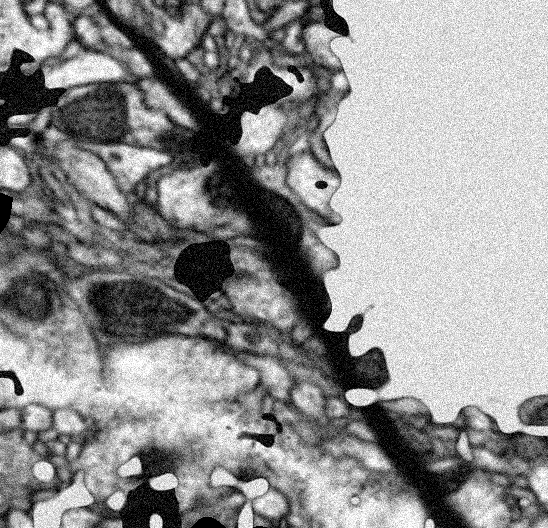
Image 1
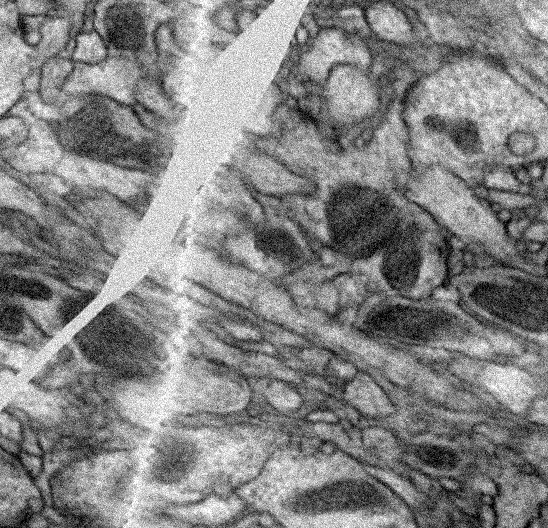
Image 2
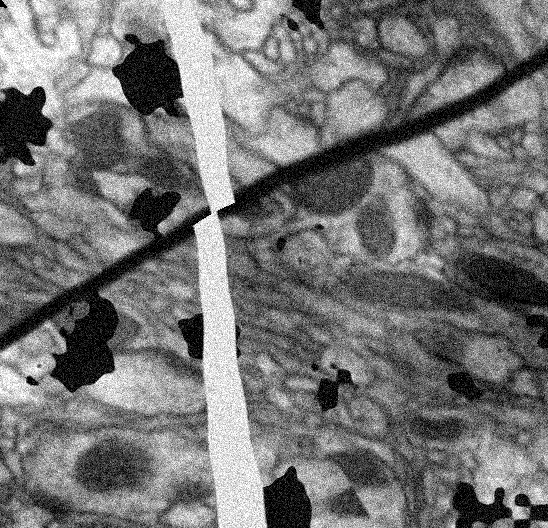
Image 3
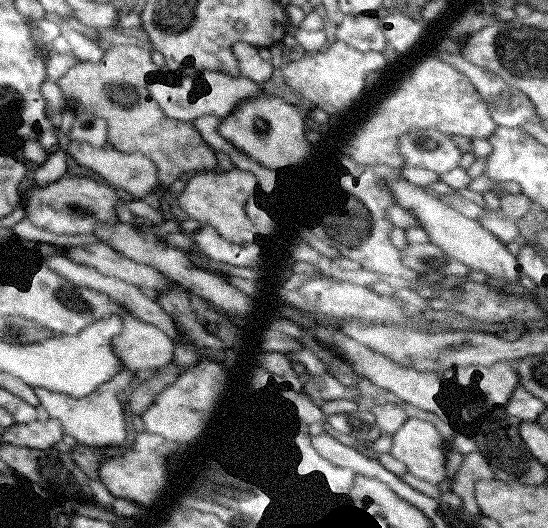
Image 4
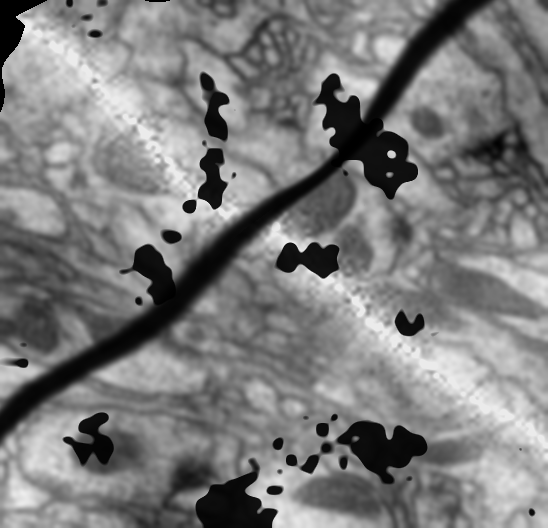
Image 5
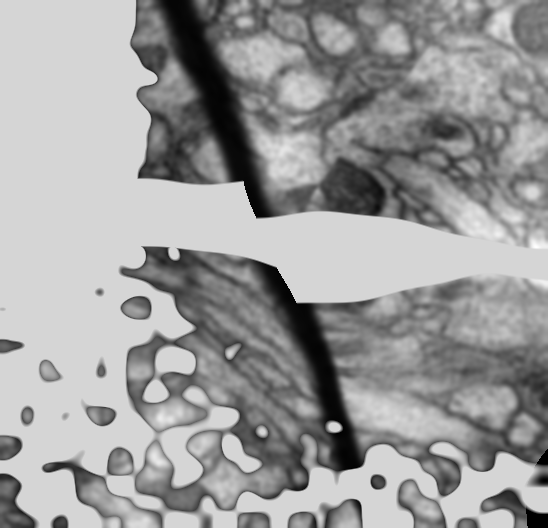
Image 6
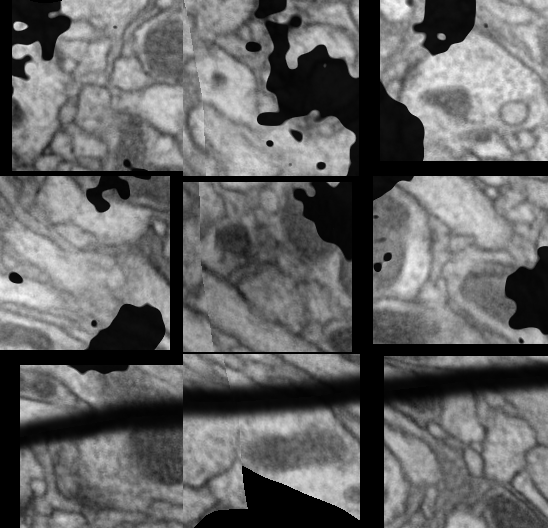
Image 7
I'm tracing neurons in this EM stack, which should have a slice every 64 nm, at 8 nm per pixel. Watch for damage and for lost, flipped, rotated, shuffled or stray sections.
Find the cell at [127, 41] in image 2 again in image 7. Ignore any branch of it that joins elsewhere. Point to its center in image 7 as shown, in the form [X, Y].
[172, 48]

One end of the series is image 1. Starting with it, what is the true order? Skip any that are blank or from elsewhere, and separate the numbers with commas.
1, 5, 3, 2, 7, 6, 4

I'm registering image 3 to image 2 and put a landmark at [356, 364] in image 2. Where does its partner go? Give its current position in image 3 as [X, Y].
[330, 329]

